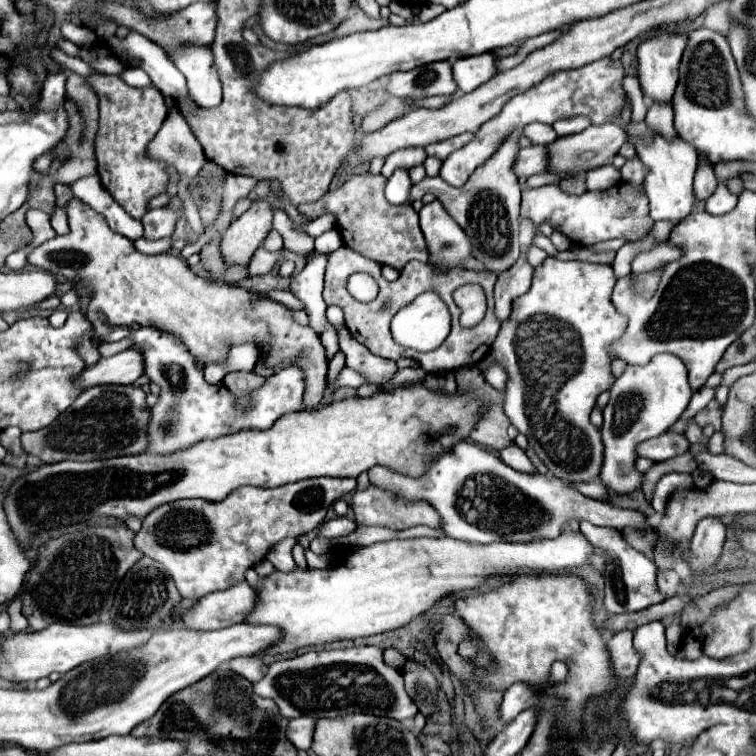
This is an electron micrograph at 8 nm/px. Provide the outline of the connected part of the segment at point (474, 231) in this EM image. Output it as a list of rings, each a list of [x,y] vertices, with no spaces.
[[[515,132],[509,136],[499,150],[479,168],[473,172],[469,182],[461,186],[459,190],[447,190],[447,184],[435,176],[425,178],[419,184],[411,188],[409,202],[419,200],[425,192],[433,192],[441,204],[447,208],[447,212],[455,218],[455,222],[465,230],[469,242],[473,244],[473,256],[485,264],[489,272],[501,274],[509,270],[517,258],[519,258],[519,202],[521,202],[521,190],[517,176],[513,172],[515,156],[519,150],[517,140],[521,138],[521,132]]]

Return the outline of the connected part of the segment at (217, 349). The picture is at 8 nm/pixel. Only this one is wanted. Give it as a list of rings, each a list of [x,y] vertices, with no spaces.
[[[81,200],[69,202],[67,216],[69,216],[71,232],[65,236],[57,236],[53,240],[47,240],[41,246],[37,246],[27,256],[27,262],[31,266],[43,268],[43,270],[47,270],[55,276],[63,276],[67,280],[79,278],[79,282],[83,282],[95,294],[95,302],[91,304],[91,308],[97,312],[103,312],[107,322],[113,326],[139,324],[139,326],[157,326],[157,328],[175,332],[187,344],[189,352],[197,358],[197,362],[203,366],[209,362],[223,360],[227,356],[231,344],[255,340],[265,352],[265,358],[261,362],[265,362],[267,366],[283,366],[283,364],[297,362],[307,376],[307,392],[303,396],[307,408],[319,404],[319,400],[323,398],[323,388],[325,388],[325,378],[327,378],[325,348],[323,348],[319,336],[309,326],[301,328],[293,320],[289,308],[285,308],[273,300],[267,300],[267,298],[255,298],[255,294],[251,294],[249,290],[245,290],[241,286],[229,286],[229,284],[213,282],[209,278],[199,278],[177,256],[171,256],[171,254],[147,256],[147,254],[137,252],[129,238],[115,234],[109,228],[107,220],[101,214],[97,214],[91,206],[83,204]]]

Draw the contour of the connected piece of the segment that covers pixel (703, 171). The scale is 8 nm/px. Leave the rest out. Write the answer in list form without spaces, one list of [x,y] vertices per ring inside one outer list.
[[[701,160],[699,162],[699,168],[697,168],[697,174],[695,174],[695,196],[697,200],[707,200],[715,188],[717,188],[717,174],[713,170],[713,164],[709,160]]]

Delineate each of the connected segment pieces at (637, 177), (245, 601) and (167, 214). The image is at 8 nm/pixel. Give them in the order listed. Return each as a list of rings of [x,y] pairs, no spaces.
[[[633,158],[633,160],[627,160],[627,164],[621,168],[621,178],[629,184],[639,184],[647,176],[645,170],[647,170],[647,166],[643,166],[639,158]]]
[[[239,582],[227,590],[207,594],[197,602],[197,606],[189,612],[189,616],[183,616],[183,626],[185,628],[199,628],[199,630],[215,630],[215,628],[225,628],[237,622],[243,622],[251,610],[257,606],[257,592],[251,588],[247,582]]]
[[[155,208],[155,210],[149,210],[141,218],[141,222],[143,222],[143,228],[145,228],[145,234],[143,236],[147,240],[167,238],[175,230],[177,212],[173,212],[171,208]]]

